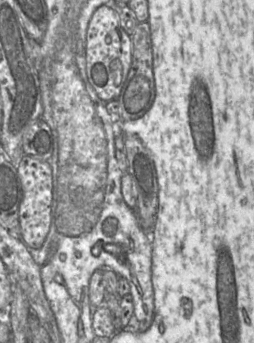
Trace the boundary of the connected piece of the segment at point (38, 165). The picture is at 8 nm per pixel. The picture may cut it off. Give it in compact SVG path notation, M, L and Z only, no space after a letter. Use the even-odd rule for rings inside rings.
M24 155L17 166L17 174L23 189L19 208L21 240L29 249L40 249L48 235L52 222L52 169L47 161Z

